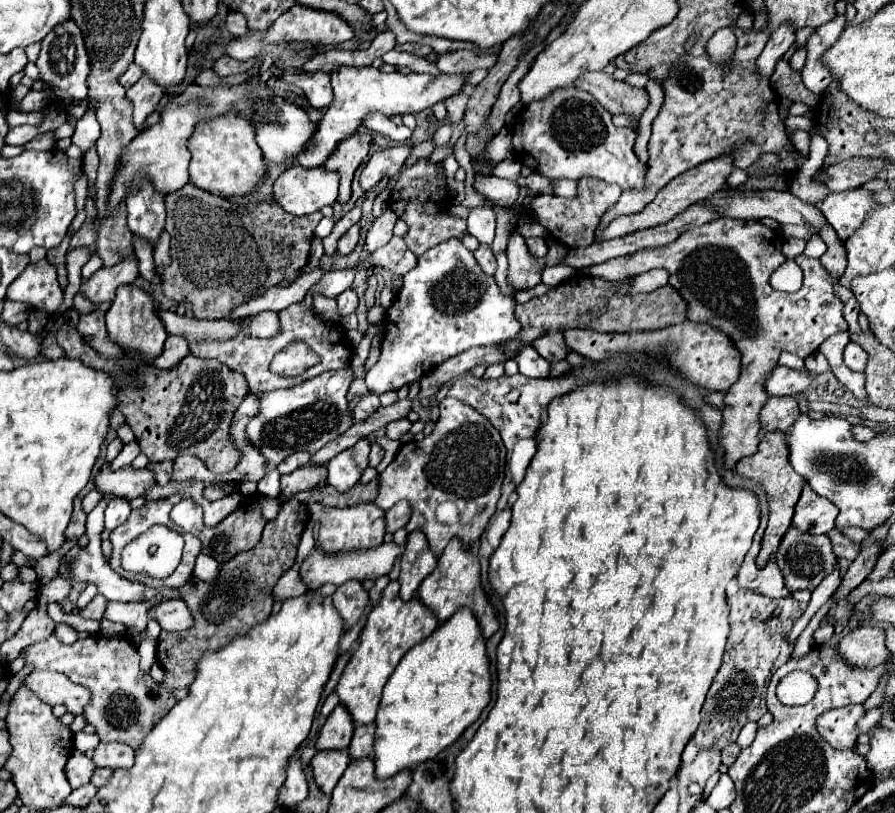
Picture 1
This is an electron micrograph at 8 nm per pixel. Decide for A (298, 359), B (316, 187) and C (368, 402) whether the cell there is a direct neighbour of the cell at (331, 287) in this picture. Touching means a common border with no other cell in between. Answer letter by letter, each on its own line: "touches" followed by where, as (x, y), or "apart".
A: apart
B: apart
C: apart

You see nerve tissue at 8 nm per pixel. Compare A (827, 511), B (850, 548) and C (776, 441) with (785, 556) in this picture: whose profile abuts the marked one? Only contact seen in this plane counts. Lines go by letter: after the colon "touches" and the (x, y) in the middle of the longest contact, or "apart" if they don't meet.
A: touches (808, 532)
B: touches (832, 546)
C: touches (783, 537)

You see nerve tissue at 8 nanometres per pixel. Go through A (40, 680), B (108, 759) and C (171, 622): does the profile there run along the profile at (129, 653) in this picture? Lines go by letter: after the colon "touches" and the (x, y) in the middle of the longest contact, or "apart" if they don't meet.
A: touches (72, 681)
B: touches (119, 742)
C: apart

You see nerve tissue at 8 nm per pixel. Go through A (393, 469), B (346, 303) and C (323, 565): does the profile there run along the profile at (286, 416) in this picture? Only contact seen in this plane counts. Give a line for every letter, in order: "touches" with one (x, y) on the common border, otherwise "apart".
A: apart
B: apart
C: apart

